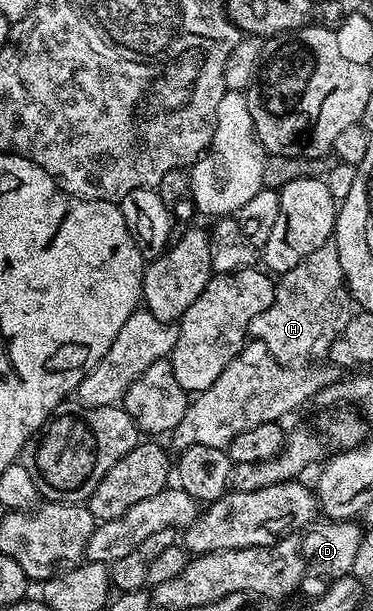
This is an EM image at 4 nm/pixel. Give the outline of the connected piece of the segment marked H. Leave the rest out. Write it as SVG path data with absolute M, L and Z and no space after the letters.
M334 242L321 246L321 250L313 250L305 262L301 262L293 270L282 273L274 281L275 301L265 311L257 314L253 322L249 322L248 333L254 339L265 342L269 354L277 362L288 366L303 366L308 362L319 362L326 357L328 350L337 342L337 334L349 326L353 315L353 297L351 289L347 287L347 279L341 270L341 254Z

